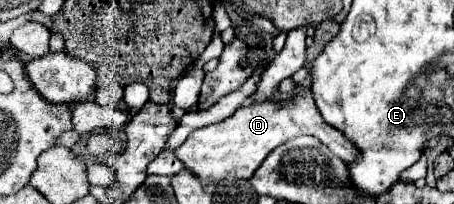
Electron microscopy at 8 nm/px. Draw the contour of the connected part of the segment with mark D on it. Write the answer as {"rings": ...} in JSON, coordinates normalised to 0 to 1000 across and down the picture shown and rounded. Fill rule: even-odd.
{"rings":[[[661,426],[634,485],[590,485],[586,505],[555,505],[529,525],[511,574],[427,642],[396,721],[388,721],[388,770],[405,799],[410,828],[419,828],[441,877],[551,877],[604,721],[656,662],[700,672],[727,740],[736,740],[736,760],[744,760],[767,809],[784,799],[797,770],[797,740],[789,740],[780,701],[762,681],[762,662],[753,662],[744,632],[727,623],[709,583],[692,505],[692,466],[683,456],[683,426]]]}

